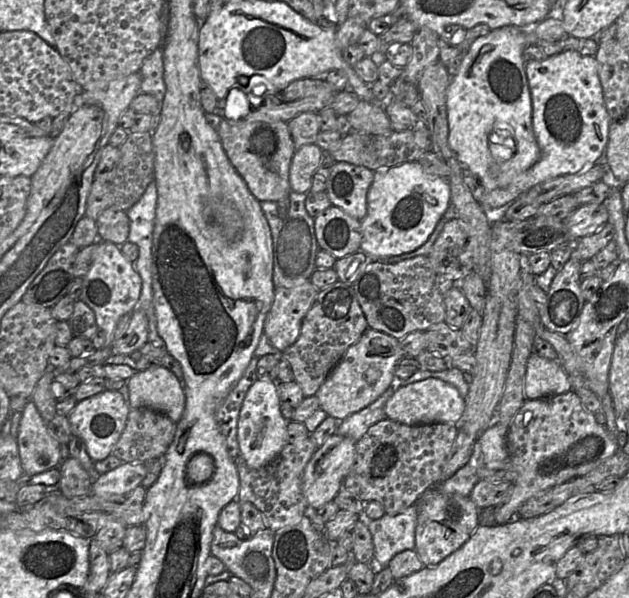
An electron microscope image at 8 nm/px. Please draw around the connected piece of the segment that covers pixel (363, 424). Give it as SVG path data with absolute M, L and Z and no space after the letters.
M395 385L390 386L373 403L339 421L336 433L355 442L360 440L372 425L387 418L385 404L396 389Z

